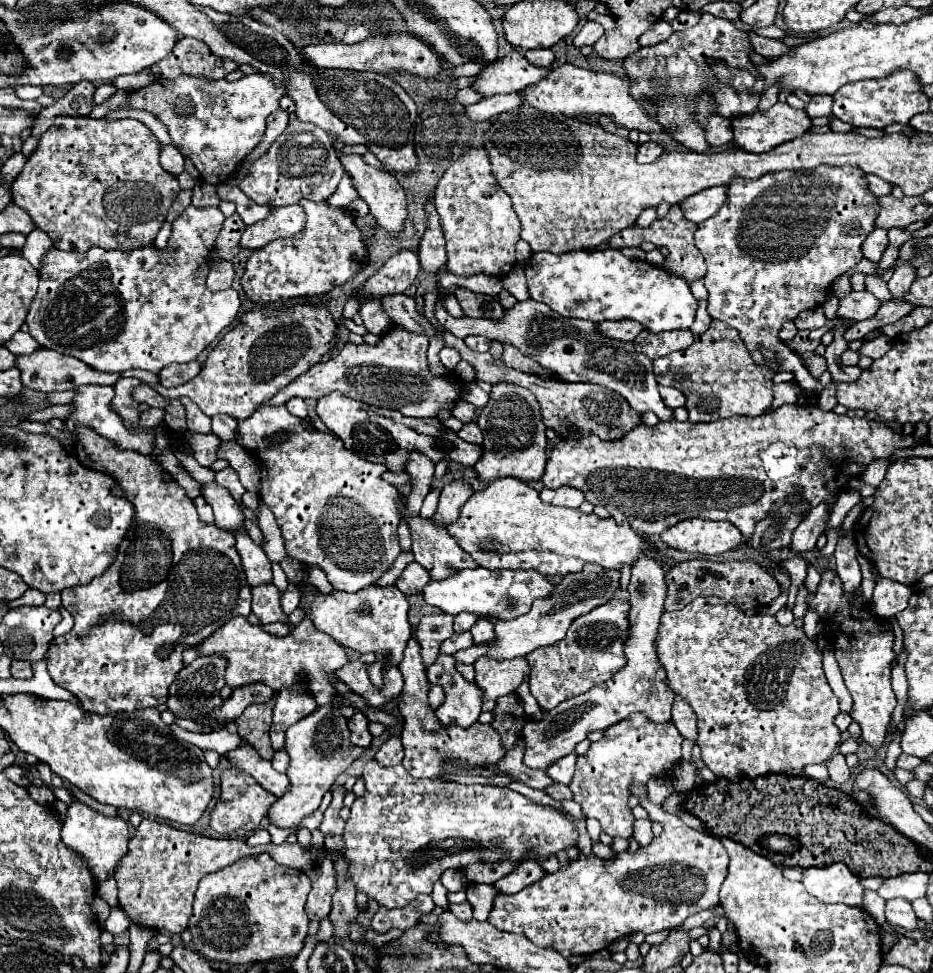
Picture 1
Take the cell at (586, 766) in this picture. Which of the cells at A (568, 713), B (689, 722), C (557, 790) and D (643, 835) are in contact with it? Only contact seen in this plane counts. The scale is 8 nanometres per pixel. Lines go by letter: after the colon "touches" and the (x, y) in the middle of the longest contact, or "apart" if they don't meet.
A: touches (638, 712)
B: touches (677, 728)
C: touches (571, 791)
D: touches (632, 827)

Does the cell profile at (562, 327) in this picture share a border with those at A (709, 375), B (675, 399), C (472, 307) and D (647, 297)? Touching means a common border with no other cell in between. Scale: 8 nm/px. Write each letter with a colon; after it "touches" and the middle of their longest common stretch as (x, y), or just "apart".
A: touches (654, 373)
B: touches (662, 400)
C: touches (486, 318)
D: touches (561, 314)

